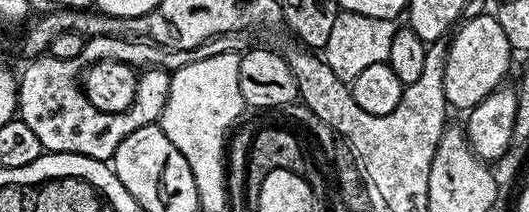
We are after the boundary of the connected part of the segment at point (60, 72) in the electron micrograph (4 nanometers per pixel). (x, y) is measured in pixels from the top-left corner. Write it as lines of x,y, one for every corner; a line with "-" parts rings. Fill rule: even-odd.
89,36
81,53
70,59
62,59
49,53
27,60
24,72
19,72
16,88
18,119
30,127
38,137
43,150
48,153
85,155
91,159
111,160
113,153
134,133
134,129
155,124
164,111
169,95
171,74
166,70
150,69
137,78
136,99
129,110
108,114
94,109
85,97
81,83
82,68
104,59
126,57
131,44
112,37

